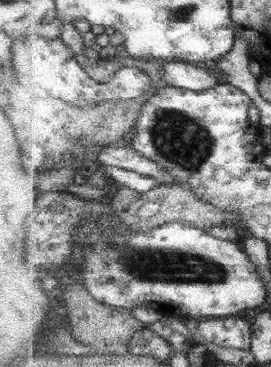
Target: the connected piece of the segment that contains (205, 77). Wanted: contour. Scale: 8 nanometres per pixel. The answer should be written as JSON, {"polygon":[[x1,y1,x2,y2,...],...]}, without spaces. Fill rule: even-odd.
{"polygon":[[165,61,162,76,169,86,193,91,210,90,221,84,204,65,195,63]]}

